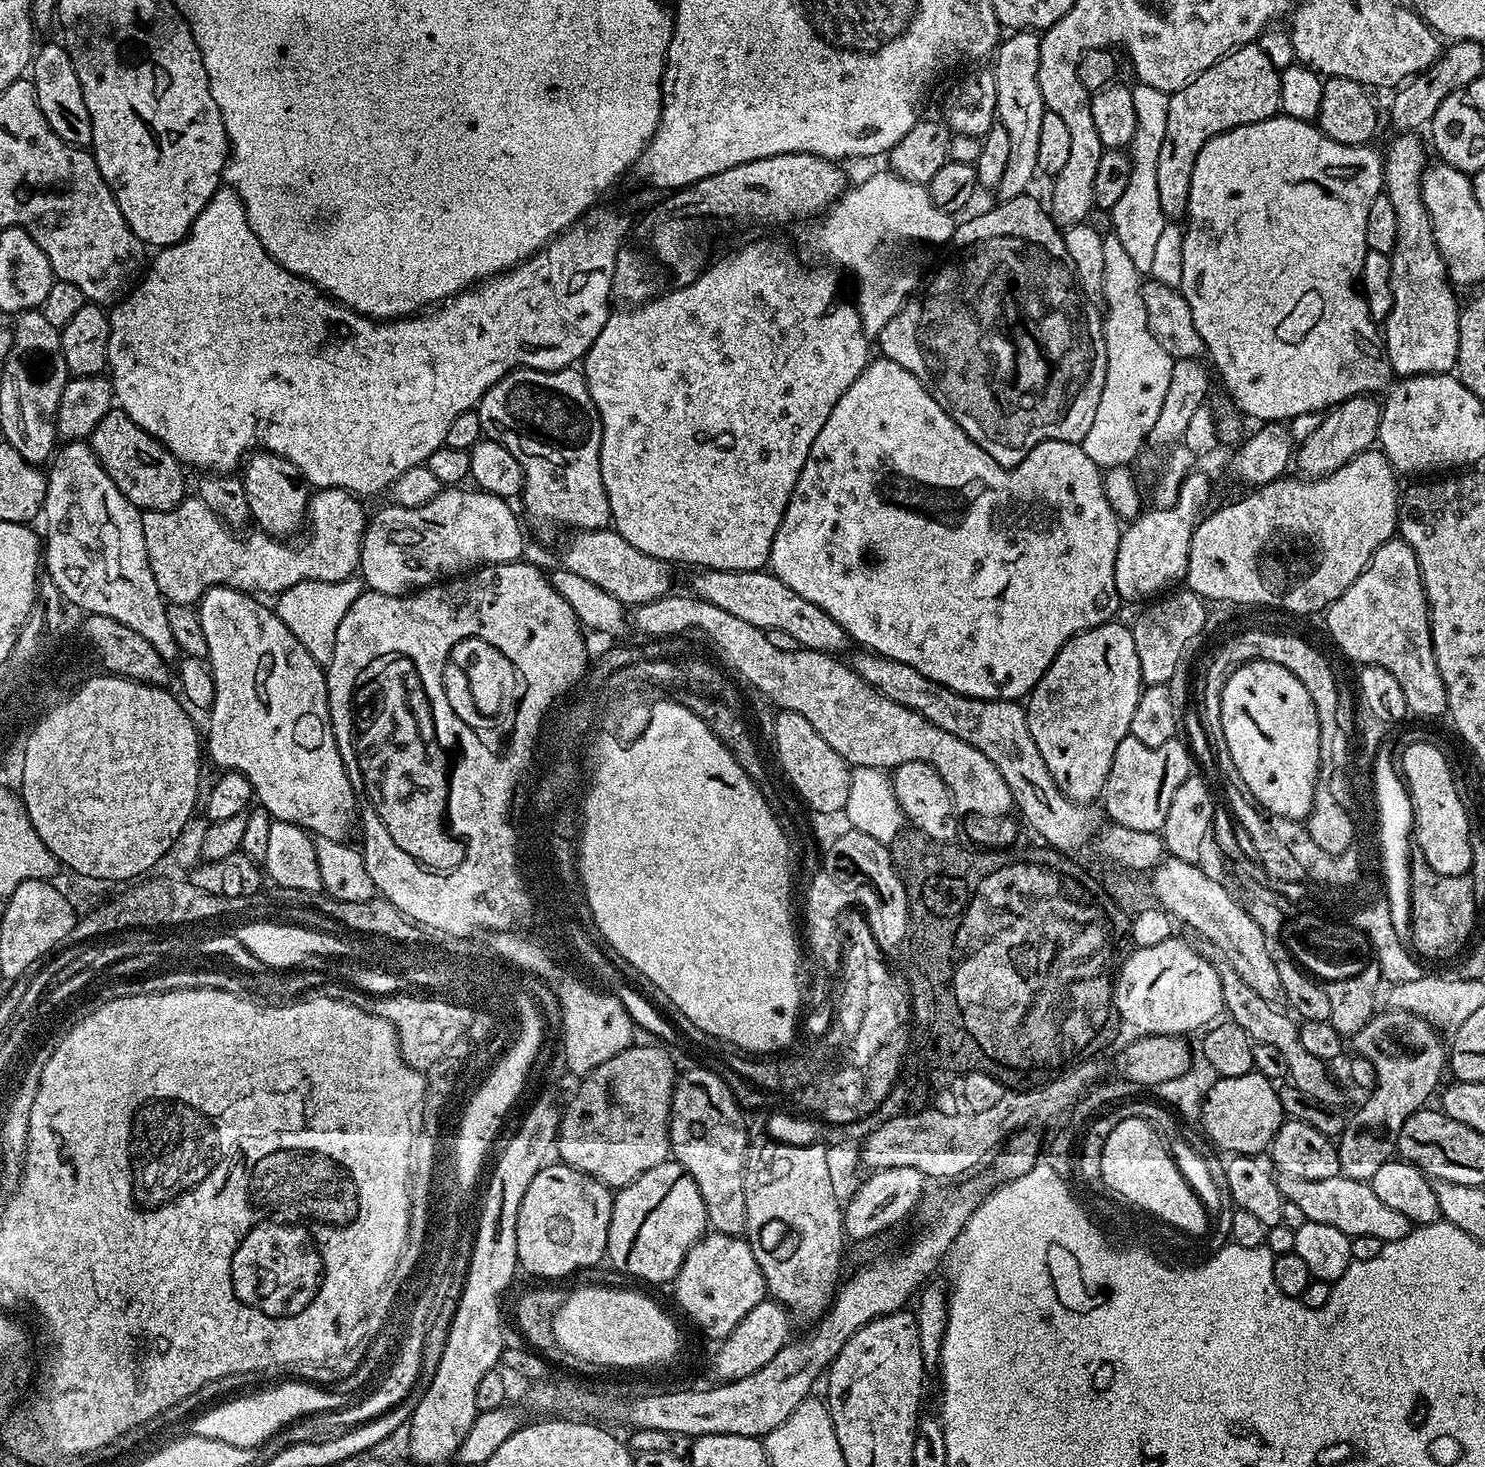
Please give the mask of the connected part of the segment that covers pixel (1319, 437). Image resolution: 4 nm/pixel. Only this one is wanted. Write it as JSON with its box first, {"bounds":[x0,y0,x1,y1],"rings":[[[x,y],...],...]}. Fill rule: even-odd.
{"bounds":[1294,394,1381,477],"rings":[[[1368,394],[1352,396],[1324,412],[1324,421],[1314,434],[1299,441],[1294,452],[1294,464],[1305,477],[1328,476],[1350,462],[1358,454],[1369,451],[1377,443],[1381,401]],[[1372,399],[1372,400],[1371,400]],[[1304,471],[1304,472],[1303,472]]]}

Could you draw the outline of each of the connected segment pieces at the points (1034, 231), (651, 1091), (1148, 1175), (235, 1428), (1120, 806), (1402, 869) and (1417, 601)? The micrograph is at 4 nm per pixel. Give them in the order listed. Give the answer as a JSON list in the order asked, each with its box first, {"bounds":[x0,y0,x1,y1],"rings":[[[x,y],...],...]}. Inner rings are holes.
[{"bounds":[878,194,1106,468],"rings":[[[1032,194],[1015,196],[1009,200],[1000,200],[997,208],[992,208],[989,212],[984,212],[981,216],[976,216],[973,220],[968,220],[965,224],[957,223],[952,230],[952,236],[948,243],[943,245],[940,256],[940,265],[932,272],[932,277],[924,285],[917,287],[904,301],[904,305],[882,326],[878,337],[880,343],[879,355],[886,360],[898,362],[918,382],[922,382],[924,389],[950,414],[950,418],[960,427],[965,434],[994,462],[1001,464],[1003,468],[1016,468],[1026,454],[1034,446],[1038,446],[1047,440],[1057,440],[1058,442],[1070,442],[1080,444],[1090,431],[1090,426],[1094,422],[1094,414],[1098,411],[1098,398],[1102,398],[1102,386],[1106,382],[1106,342],[1104,341],[1104,322],[1099,311],[1091,312],[1090,301],[1080,290],[1080,283],[1076,280],[1076,267],[1074,262],[1070,262],[1070,254],[1066,254],[1066,242],[1064,233],[1052,219],[1049,209],[1039,204],[1032,197]]]},{"bounds":[555,1043,678,1190],"rings":[[[633,1043],[632,1047],[614,1054],[610,1062],[602,1062],[594,1071],[587,1073],[580,1089],[572,1096],[568,1108],[563,1109],[560,1129],[556,1135],[555,1155],[571,1168],[588,1172],[613,1190],[626,1187],[646,1170],[669,1159],[672,1143],[668,1137],[668,1123],[672,1113],[672,1091],[676,1085],[678,1067],[672,1061],[667,1047]]]},{"bounds":[1100,1118,1210,1236],"rings":[[[1126,1118],[1126,1122],[1118,1122],[1118,1126],[1114,1126],[1104,1140],[1100,1173],[1108,1176],[1108,1181],[1114,1182],[1114,1186],[1120,1187],[1124,1195],[1131,1196],[1134,1203],[1146,1205],[1160,1224],[1169,1224],[1192,1236],[1200,1236],[1205,1231],[1204,1236],[1210,1228],[1210,1217],[1198,1194],[1179,1172],[1169,1145],[1160,1140],[1163,1140],[1161,1133],[1142,1118]]]},{"bounds":[190,1382,328,1450],"rings":[[[312,1382],[284,1383],[288,1384],[268,1388],[265,1392],[256,1392],[253,1396],[240,1394],[235,1398],[213,1403],[211,1407],[201,1411],[191,1421],[191,1424],[193,1423],[190,1428],[191,1435],[214,1438],[222,1442],[230,1442],[230,1446],[242,1446],[256,1450],[259,1449],[258,1446],[263,1440],[270,1439],[279,1428],[287,1429],[289,1425],[303,1417],[311,1417],[317,1412],[324,1412],[324,1404],[328,1404],[328,1399],[324,1400],[327,1387],[317,1386]]]},{"bounds":[1102,734,1189,832],"rings":[[[1129,734],[1118,742],[1118,750],[1114,750],[1114,762],[1102,793],[1107,819],[1130,826],[1130,830],[1159,832],[1166,822],[1166,810],[1170,810],[1174,790],[1186,782],[1189,774],[1188,746],[1183,739],[1162,742],[1162,746],[1146,746]]]},{"bounds":[1376,754,1414,945],"rings":[[[1382,754],[1378,763],[1379,771],[1376,774],[1376,780],[1379,785],[1379,803],[1380,816],[1383,819],[1383,840],[1384,855],[1388,864],[1388,884],[1391,891],[1387,896],[1388,920],[1394,922],[1394,931],[1398,933],[1398,938],[1406,945],[1412,943],[1412,903],[1410,902],[1410,862],[1408,854],[1414,847],[1414,825],[1412,823],[1412,800],[1408,796],[1408,789],[1398,771],[1397,765],[1393,759],[1386,754]]]},{"bounds":[1326,538,1447,717],"rings":[[[1393,538],[1378,546],[1362,574],[1328,607],[1326,616],[1326,632],[1340,640],[1352,656],[1376,661],[1382,670],[1390,670],[1398,678],[1409,711],[1417,717],[1443,717],[1447,713],[1446,686],[1434,662],[1426,590],[1418,558],[1405,540]]]}]

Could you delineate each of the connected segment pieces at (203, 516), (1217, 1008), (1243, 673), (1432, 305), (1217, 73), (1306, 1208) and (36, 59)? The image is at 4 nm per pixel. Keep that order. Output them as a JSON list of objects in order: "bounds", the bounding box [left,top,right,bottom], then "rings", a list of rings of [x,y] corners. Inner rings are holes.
[{"bounds":[142,488,370,606],"rings":[[[321,488],[313,491],[308,498],[306,531],[291,542],[285,542],[259,530],[252,530],[249,536],[240,536],[244,534],[237,534],[229,528],[224,521],[216,517],[214,510],[210,510],[210,506],[206,506],[206,502],[199,498],[185,498],[181,504],[165,512],[144,512],[142,531],[154,582],[168,604],[192,606],[208,589],[221,586],[236,588],[239,592],[249,594],[265,592],[269,598],[275,598],[303,580],[351,580],[357,575],[360,567],[360,543],[364,540],[364,529],[370,523],[369,513],[364,513],[360,504],[363,504],[361,497],[353,496],[351,492],[341,488]]]},{"bounds":[1114,938,1224,1037],"rings":[[[1179,938],[1158,942],[1158,946],[1136,948],[1125,958],[1121,968],[1119,965],[1118,975],[1114,980],[1114,1012],[1130,1027],[1137,1028],[1137,1033],[1145,1036],[1187,1037],[1188,1032],[1199,1033],[1207,1029],[1219,1017],[1216,1015],[1224,1012],[1222,982],[1214,965],[1205,956],[1201,956],[1193,945],[1191,948],[1186,941]]]},{"bounds":[1218,660,1319,822],"rings":[[[1251,660],[1230,674],[1222,690],[1218,705],[1222,744],[1229,748],[1230,758],[1257,805],[1273,817],[1300,822],[1312,809],[1319,774],[1317,707],[1310,702],[1306,686],[1278,662]]]},{"bounds":[1382,134,1461,377],"rings":[[[1396,134],[1388,144],[1384,156],[1384,188],[1394,205],[1394,214],[1398,214],[1398,238],[1392,251],[1390,282],[1392,283],[1392,305],[1390,314],[1382,321],[1382,343],[1386,353],[1386,364],[1396,371],[1397,377],[1430,375],[1433,372],[1451,373],[1458,358],[1458,334],[1460,333],[1461,301],[1456,301],[1454,285],[1448,278],[1448,267],[1444,265],[1436,239],[1432,233],[1430,214],[1422,198],[1421,182],[1424,181],[1426,163],[1424,148],[1420,145],[1419,135]]]},{"bounds":[1158,42,1281,221],"rings":[[[1253,42],[1227,52],[1185,88],[1169,95],[1166,138],[1158,150],[1158,198],[1169,221],[1179,221],[1187,213],[1194,162],[1210,138],[1231,128],[1269,120],[1280,112],[1280,74],[1281,69],[1270,62],[1259,43]]]},{"bounds":[1278,1175,1414,1242],"rings":[[[1281,1175],[1278,1183],[1284,1199],[1294,1202],[1294,1206],[1302,1206],[1302,1214],[1306,1214],[1308,1220],[1334,1226],[1347,1236],[1374,1234],[1374,1238],[1387,1242],[1406,1238],[1406,1234],[1413,1231],[1414,1225],[1406,1218],[1406,1214],[1386,1206],[1386,1202],[1380,1201],[1378,1194],[1374,1194],[1371,1183],[1363,1180],[1351,1180],[1341,1175],[1321,1180]]]},{"bounds":[30,43,92,148],"rings":[[[63,43],[44,44],[35,49],[30,65],[30,79],[38,94],[38,106],[54,134],[62,142],[72,144],[75,148],[88,148],[92,142],[90,110],[86,110],[86,98],[82,98],[82,82],[74,74],[74,62],[64,49]]]}]

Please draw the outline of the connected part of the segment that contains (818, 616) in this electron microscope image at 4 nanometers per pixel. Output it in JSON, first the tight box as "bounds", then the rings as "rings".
{"bounds":[691,570,850,654],"rings":[[[700,570],[695,573],[691,590],[697,597],[713,603],[719,609],[742,618],[750,625],[763,630],[782,630],[793,636],[801,649],[820,651],[822,653],[840,654],[850,644],[846,630],[822,610],[822,606],[814,606],[814,602],[806,602],[786,582],[782,582],[771,571],[759,572],[710,572]]]}

